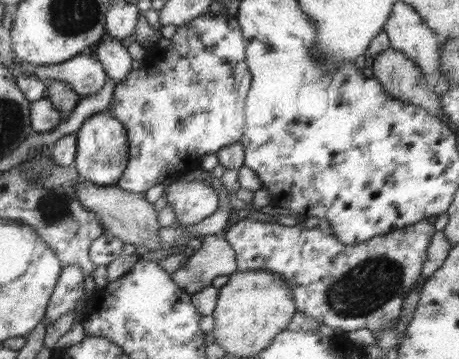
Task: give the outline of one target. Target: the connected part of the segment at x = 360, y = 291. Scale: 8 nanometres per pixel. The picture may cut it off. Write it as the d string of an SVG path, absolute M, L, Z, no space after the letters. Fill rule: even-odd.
M243 216L222 236L235 251L238 271L262 269L284 277L290 283L298 311L346 334L357 329L376 333L398 321L402 303L424 267L430 233L434 235L434 225L430 231L428 221L418 221L363 243L344 245L332 232L327 235L318 226L289 227Z

